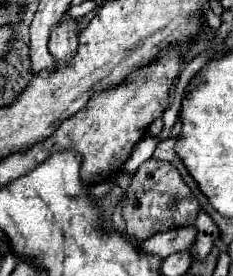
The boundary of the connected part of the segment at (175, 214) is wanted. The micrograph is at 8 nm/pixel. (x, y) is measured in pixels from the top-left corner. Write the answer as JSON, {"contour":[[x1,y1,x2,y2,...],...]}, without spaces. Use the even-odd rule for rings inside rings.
{"contour":[[148,159,132,175,130,187,126,189,126,203,122,207,122,217,126,221,128,237,136,241,146,241,156,233,184,227,188,221,196,219,198,211,200,211,200,205,196,197,192,197,180,173,170,163]]}

